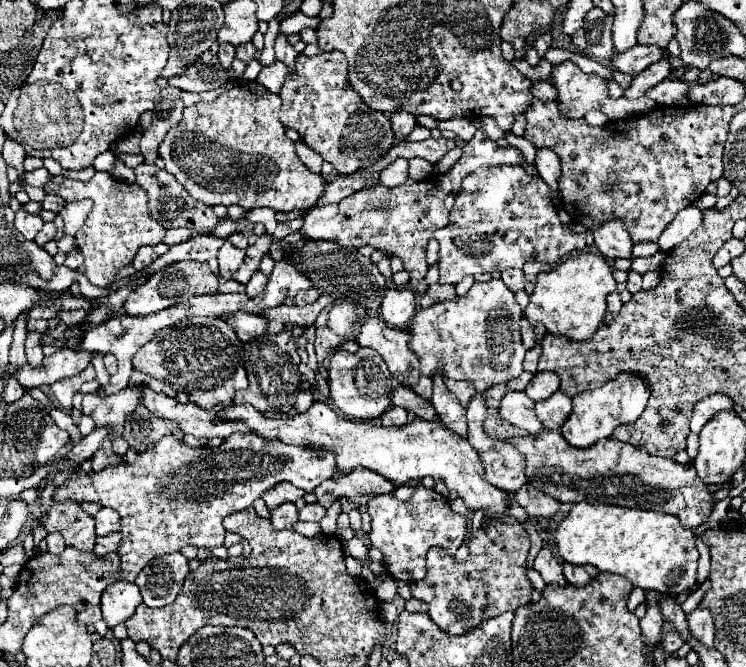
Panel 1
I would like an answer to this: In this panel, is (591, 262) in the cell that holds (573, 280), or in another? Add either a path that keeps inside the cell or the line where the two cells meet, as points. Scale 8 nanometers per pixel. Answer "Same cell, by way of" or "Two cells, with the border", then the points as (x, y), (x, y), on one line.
Same cell, by way of (585, 268)

